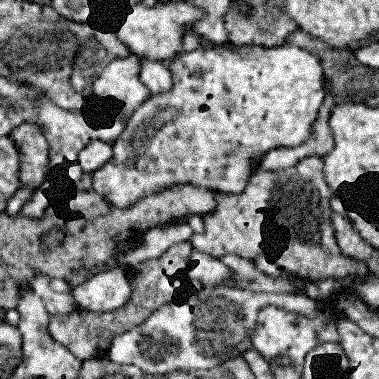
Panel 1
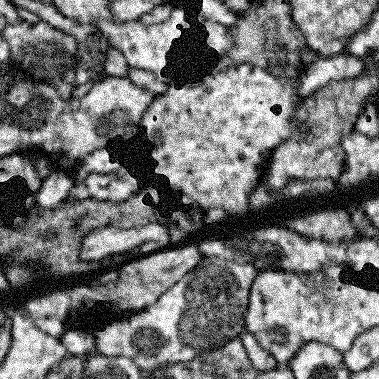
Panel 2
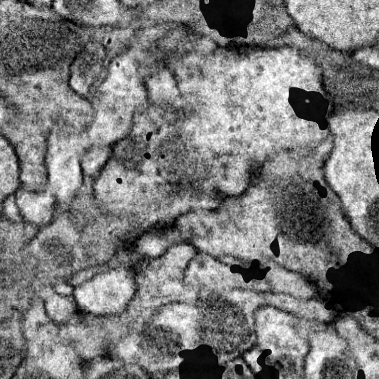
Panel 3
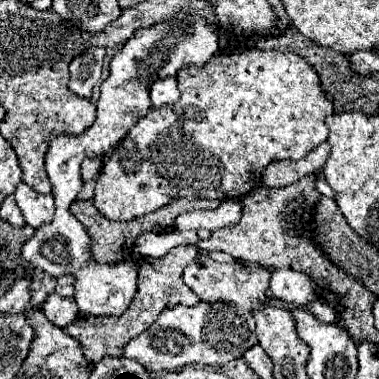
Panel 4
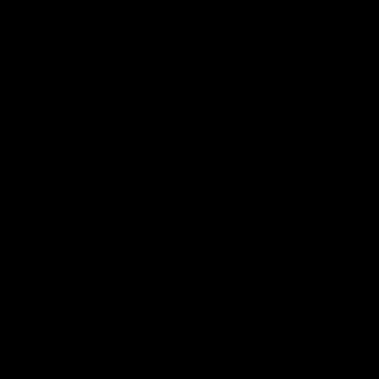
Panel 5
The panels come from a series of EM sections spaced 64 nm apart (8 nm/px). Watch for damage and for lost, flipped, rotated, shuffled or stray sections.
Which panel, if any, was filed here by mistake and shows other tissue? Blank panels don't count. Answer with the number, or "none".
none

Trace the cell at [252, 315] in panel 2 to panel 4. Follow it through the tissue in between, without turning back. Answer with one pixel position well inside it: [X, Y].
[276, 330]

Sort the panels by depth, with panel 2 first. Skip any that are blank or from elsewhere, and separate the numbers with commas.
2, 1, 3, 4

